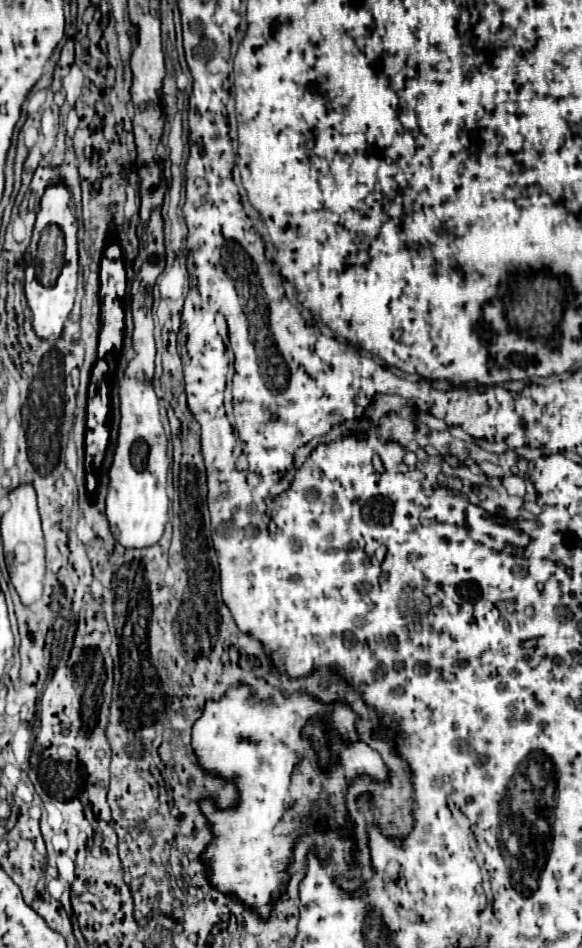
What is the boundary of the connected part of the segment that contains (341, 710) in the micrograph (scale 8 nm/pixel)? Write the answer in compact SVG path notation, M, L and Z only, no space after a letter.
M240 682L236 686L230 686L218 700L208 700L204 704L202 716L192 726L192 750L194 750L202 770L206 770L208 774L232 780L238 788L238 802L232 808L222 810L218 806L214 806L212 800L200 802L200 810L206 816L206 820L210 822L212 834L214 834L214 838L210 840L210 844L206 846L206 850L202 854L202 864L208 868L208 882L212 888L220 890L222 894L236 896L246 908L252 908L262 920L266 920L270 916L274 902L286 892L286 884L290 882L288 870L294 862L296 842L300 838L304 838L306 834L318 830L318 828L320 830L326 828L324 824L318 824L318 822L316 822L316 826L302 822L302 828L296 832L286 822L288 812L294 806L294 798L290 794L292 776L298 772L298 766L302 764L304 758L318 762L310 740L302 738L302 730L308 726L308 722L316 714L324 716L326 746L332 752L332 756L338 758L338 762L328 766L326 770L322 770L322 774L328 774L328 780L332 780L332 774L334 774L334 788L336 790L334 790L332 798L344 800L342 806L334 806L334 822L336 822L336 826L344 826L346 814L348 814L348 810L346 810L346 788L352 782L352 778L368 776L376 782L382 782L388 778L388 766L384 764L382 756L374 748L370 748L368 744L360 742L360 736L356 732L358 714L348 704L342 704L342 702L322 704L312 694L306 694L306 692L296 692L296 694L288 694L288 696L278 692L270 700L262 702L252 694L252 688L248 684Z

